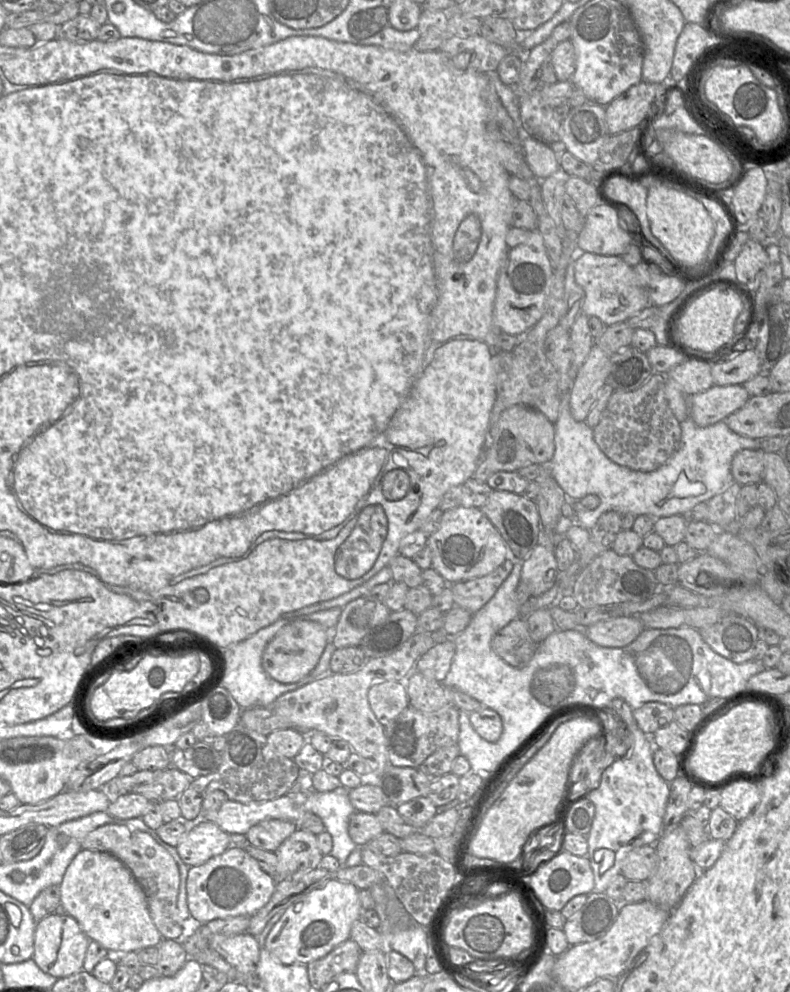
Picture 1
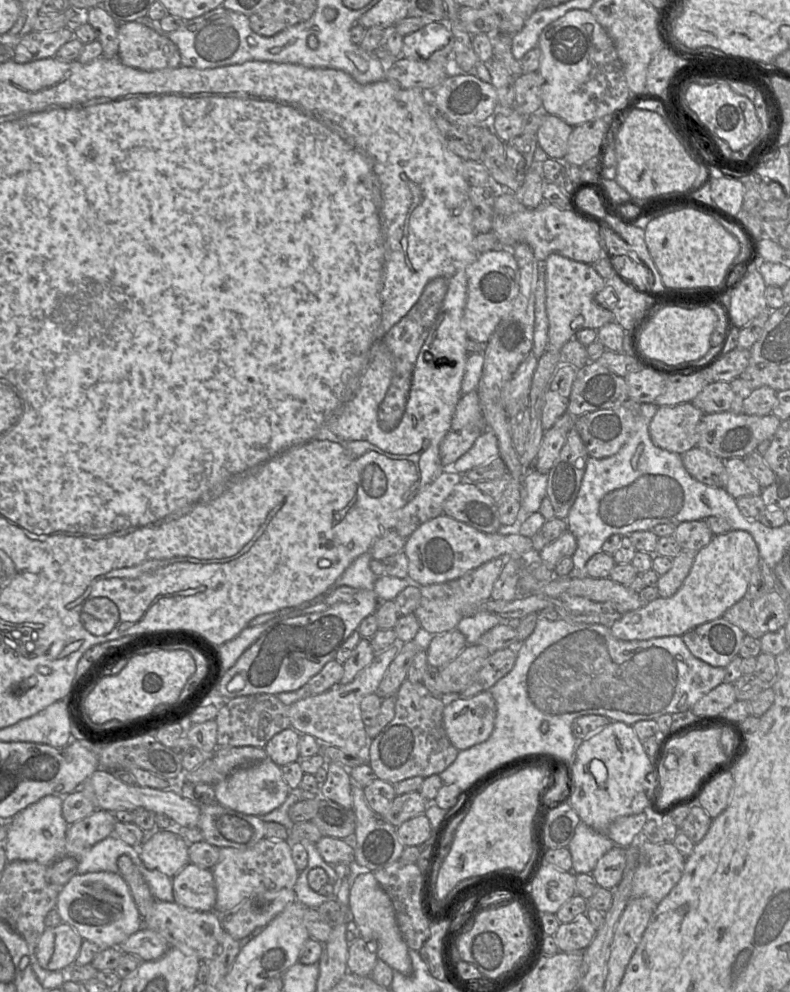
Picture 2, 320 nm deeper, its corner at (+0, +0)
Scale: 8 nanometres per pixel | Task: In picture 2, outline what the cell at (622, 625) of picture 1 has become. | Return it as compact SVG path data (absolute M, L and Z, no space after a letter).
M730 530L714 535L710 543L699 550L689 574L677 592L668 598L658 597L639 609L626 612L609 625L610 634L620 640L647 640L657 637L682 636L695 627L723 617L728 608L747 593L751 575L759 562L759 550L752 535L744 530Z

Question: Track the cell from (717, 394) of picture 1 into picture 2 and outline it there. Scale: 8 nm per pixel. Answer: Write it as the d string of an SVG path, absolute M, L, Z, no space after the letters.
M691 402L676 405L659 406L649 424L652 442L665 450L683 454L697 446L698 426L704 413Z

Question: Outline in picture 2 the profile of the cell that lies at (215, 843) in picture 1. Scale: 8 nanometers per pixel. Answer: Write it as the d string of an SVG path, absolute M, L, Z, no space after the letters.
M178 829L155 830L148 834L139 846L140 858L149 870L158 870L169 877L174 877L182 868L190 863L188 855L189 844L179 833Z

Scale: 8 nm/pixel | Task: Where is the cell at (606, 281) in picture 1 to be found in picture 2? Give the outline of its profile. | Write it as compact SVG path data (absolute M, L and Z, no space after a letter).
M552 253L545 260L546 314L548 343L546 350L560 350L582 329L598 330L614 321L612 312L596 302L596 295L604 288L604 279L589 264Z

